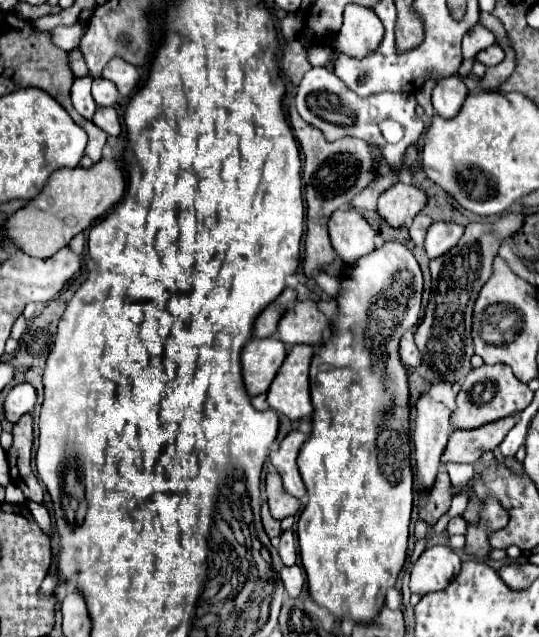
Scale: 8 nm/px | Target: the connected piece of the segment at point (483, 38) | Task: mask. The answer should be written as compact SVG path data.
M480 23L468 33L464 35L464 41L462 41L462 53L464 53L464 59L474 59L480 51L488 49L490 45L496 43L496 37L486 29L482 27Z

